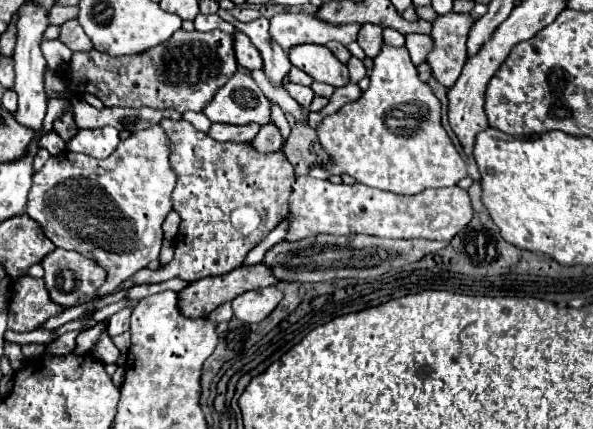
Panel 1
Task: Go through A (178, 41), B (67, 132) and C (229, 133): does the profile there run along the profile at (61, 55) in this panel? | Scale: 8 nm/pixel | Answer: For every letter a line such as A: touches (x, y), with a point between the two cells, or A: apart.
A: touches (69, 64)
B: apart
C: apart

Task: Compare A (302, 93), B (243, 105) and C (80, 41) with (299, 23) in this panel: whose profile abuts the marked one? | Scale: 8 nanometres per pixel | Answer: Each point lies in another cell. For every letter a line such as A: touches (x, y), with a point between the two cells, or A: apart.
A: apart
B: apart
C: apart

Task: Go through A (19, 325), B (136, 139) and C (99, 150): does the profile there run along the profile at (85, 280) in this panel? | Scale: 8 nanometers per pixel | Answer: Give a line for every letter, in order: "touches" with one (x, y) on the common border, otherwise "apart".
A: touches (48, 295)
B: touches (90, 259)
C: apart

